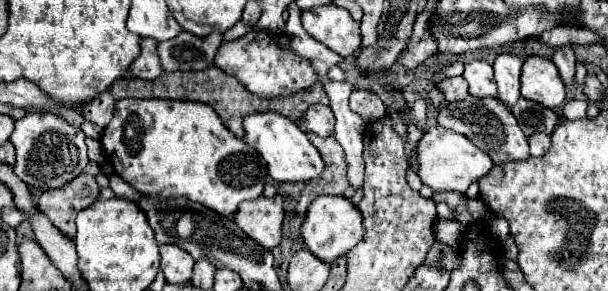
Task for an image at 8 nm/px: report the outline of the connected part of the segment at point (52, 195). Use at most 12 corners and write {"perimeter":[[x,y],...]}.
{"perimeter":[[92,175],[44,191],[38,209],[68,239],[78,211],[98,199]]}

